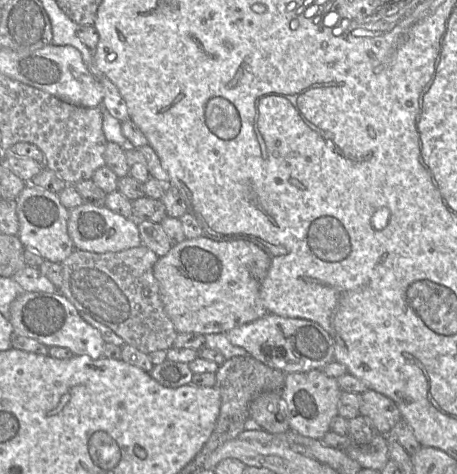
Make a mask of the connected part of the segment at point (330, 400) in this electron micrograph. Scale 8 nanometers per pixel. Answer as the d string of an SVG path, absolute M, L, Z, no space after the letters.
M312 369L307 372L287 373L281 397L287 404L290 430L313 439L321 439L330 431L331 420L338 415L338 405L341 389L336 378L327 376L321 369Z

